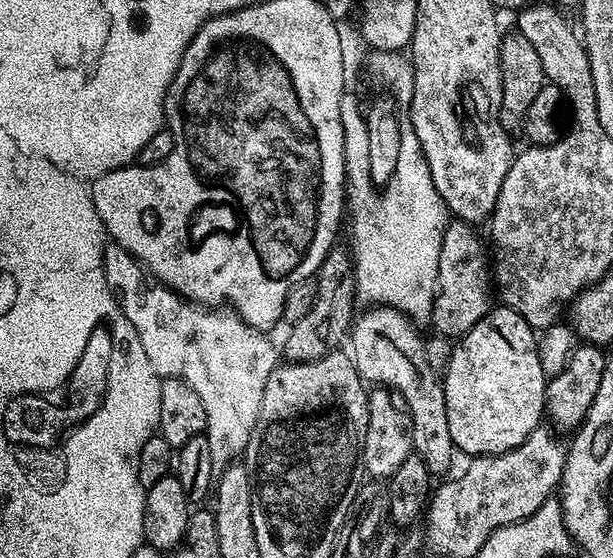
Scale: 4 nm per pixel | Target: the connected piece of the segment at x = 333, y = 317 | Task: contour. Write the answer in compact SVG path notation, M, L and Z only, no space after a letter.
M341 245L334 246L332 251L327 251L325 260L322 261L315 278L317 292L315 293L315 305L311 305L311 313L307 313L307 317L303 317L298 323L288 328L289 336L285 339L283 355L291 363L306 363L340 348L344 339L346 342L355 318L353 307L355 308L357 286L355 285L352 254L346 248L344 251Z

